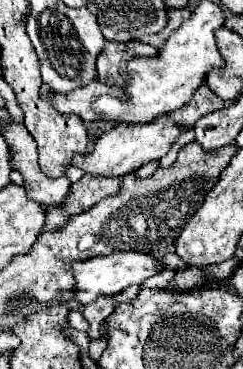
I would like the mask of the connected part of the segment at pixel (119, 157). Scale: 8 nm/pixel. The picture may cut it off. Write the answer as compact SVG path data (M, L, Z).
M159 116L159 120L153 120L151 124L121 124L117 128L111 128L109 132L101 134L95 142L95 150L89 154L75 154L71 164L81 168L87 174L93 176L127 176L141 164L149 160L159 160L169 152L171 142L179 136L179 128L167 118Z

